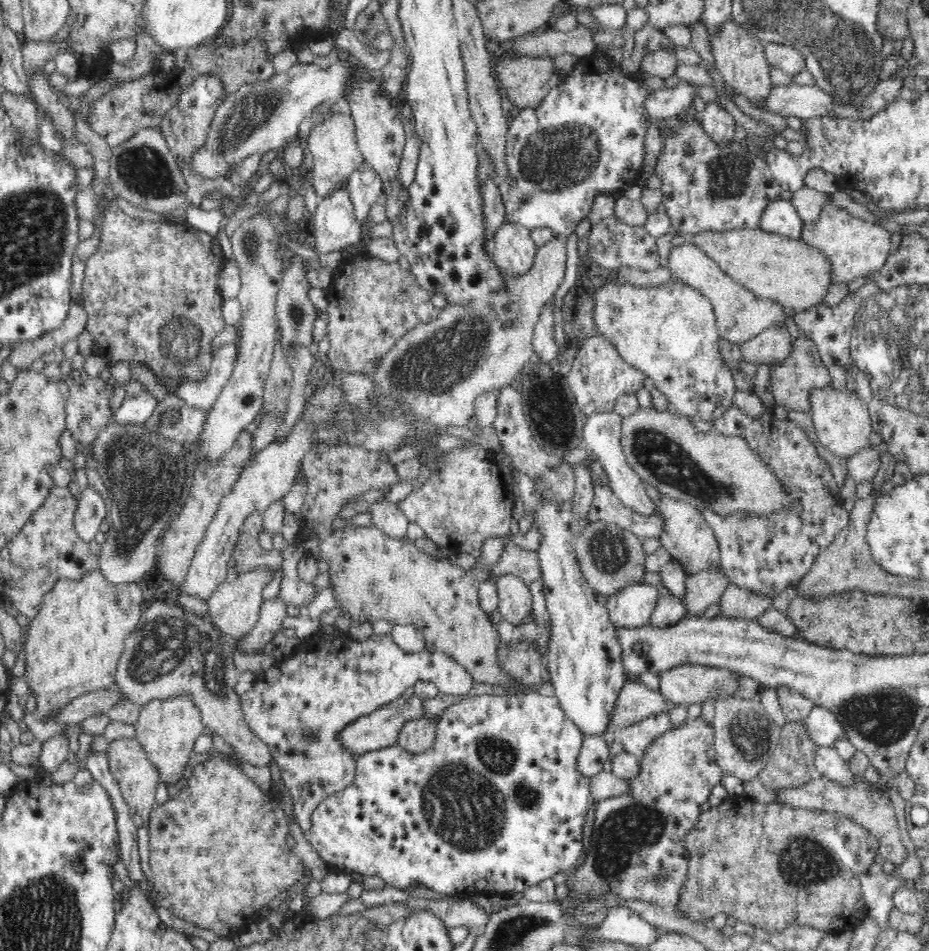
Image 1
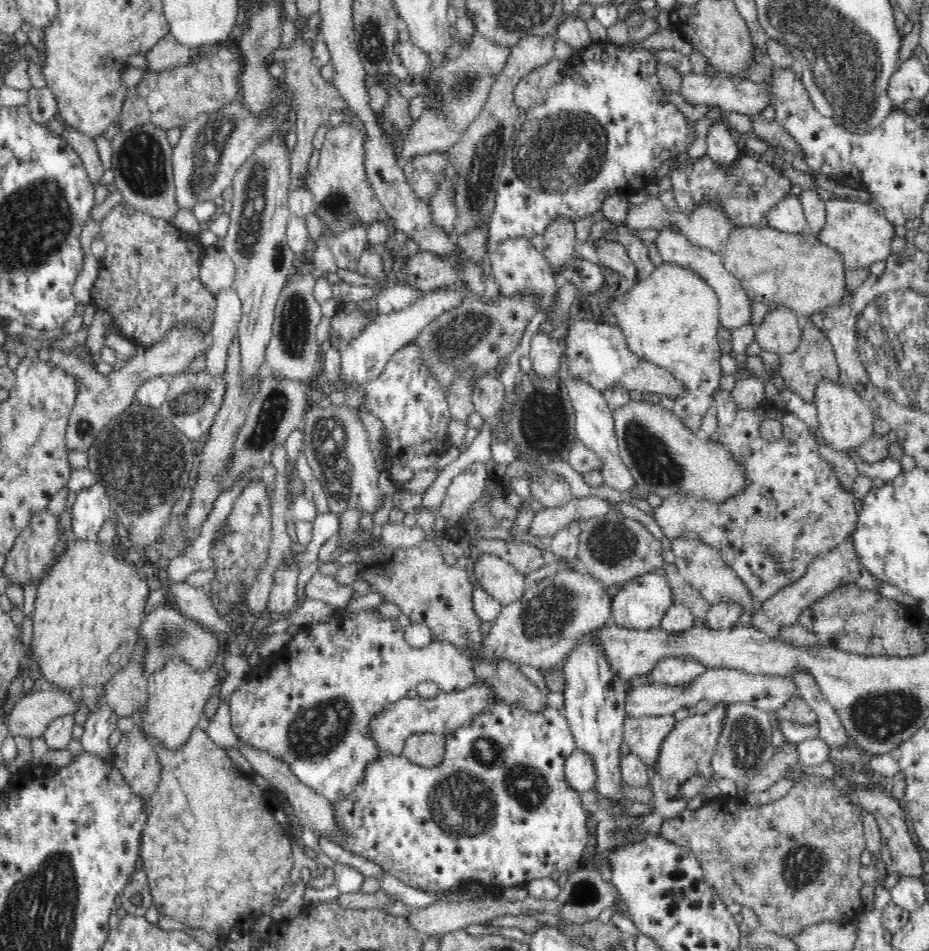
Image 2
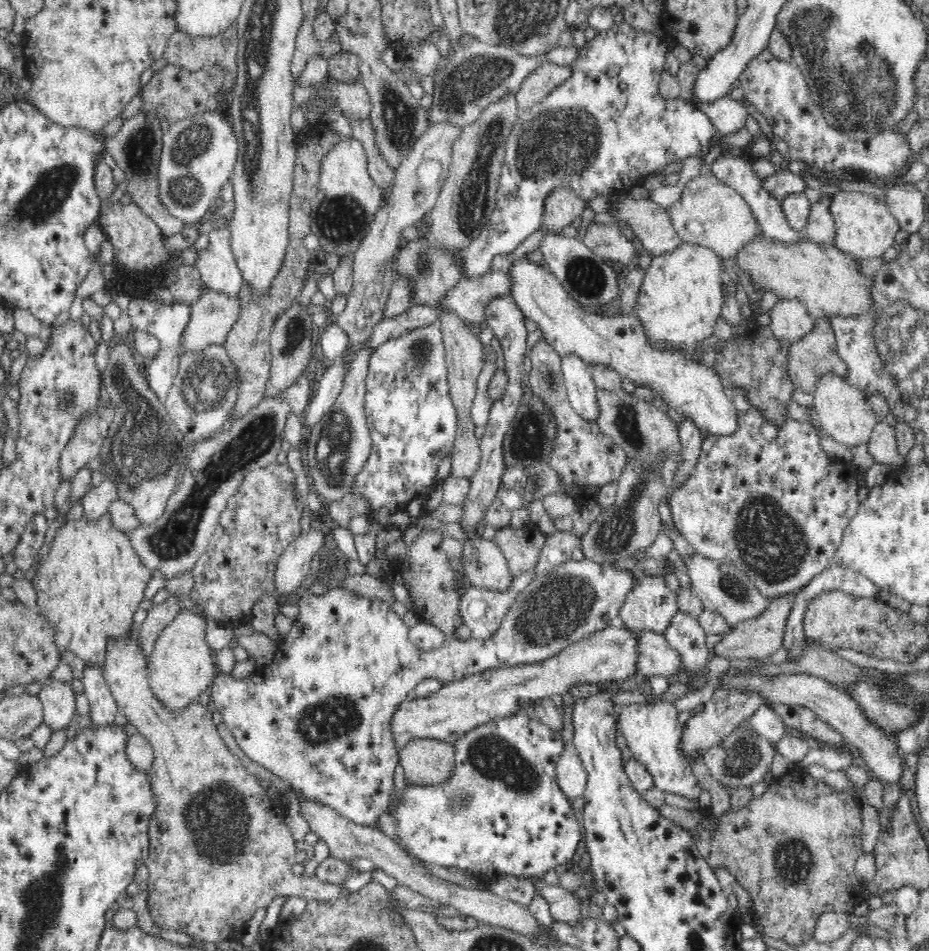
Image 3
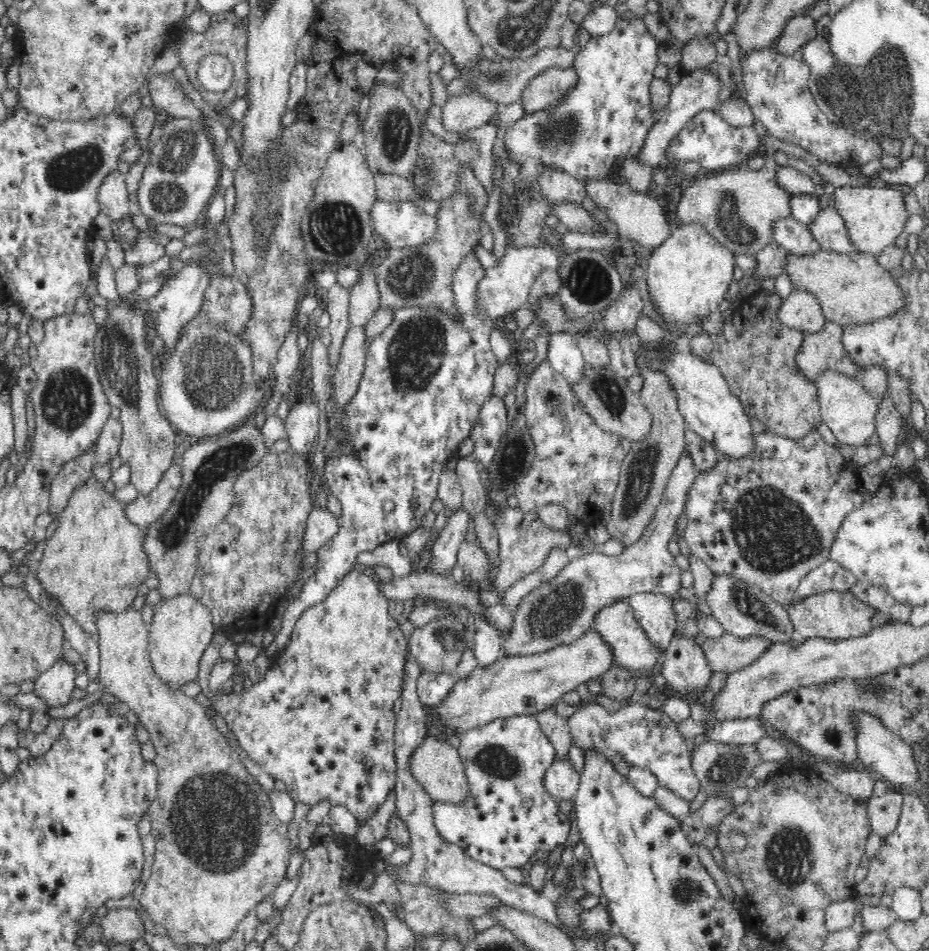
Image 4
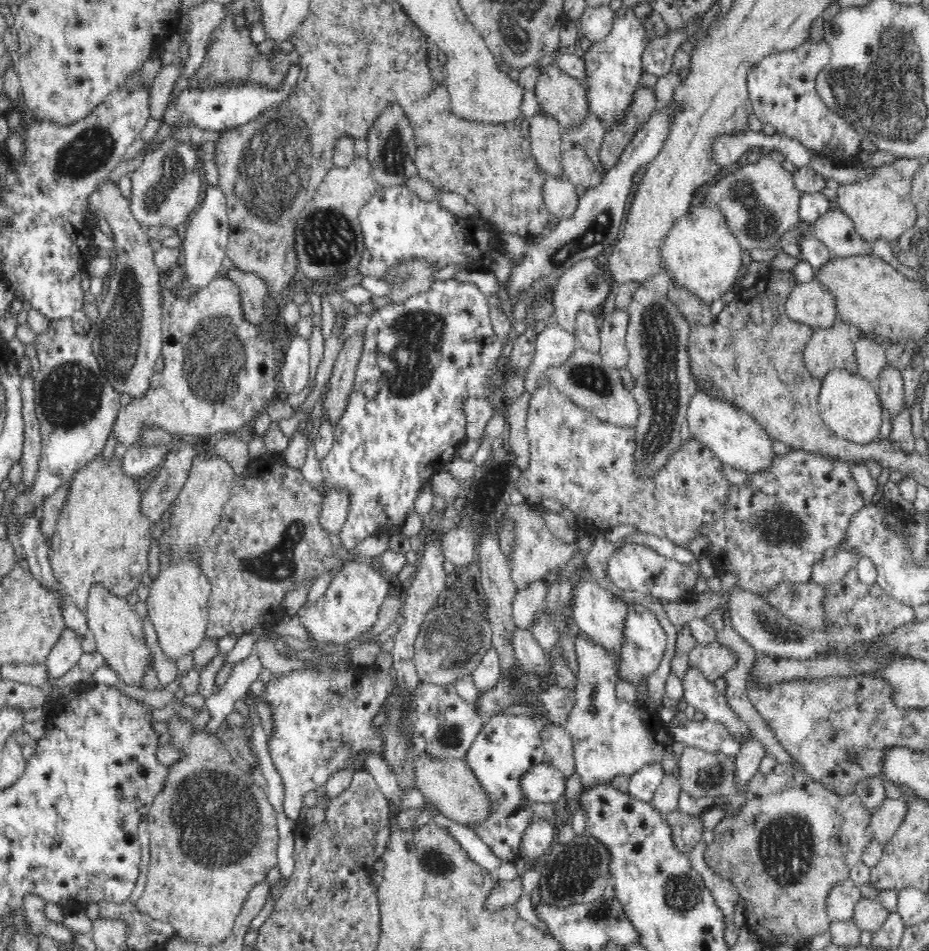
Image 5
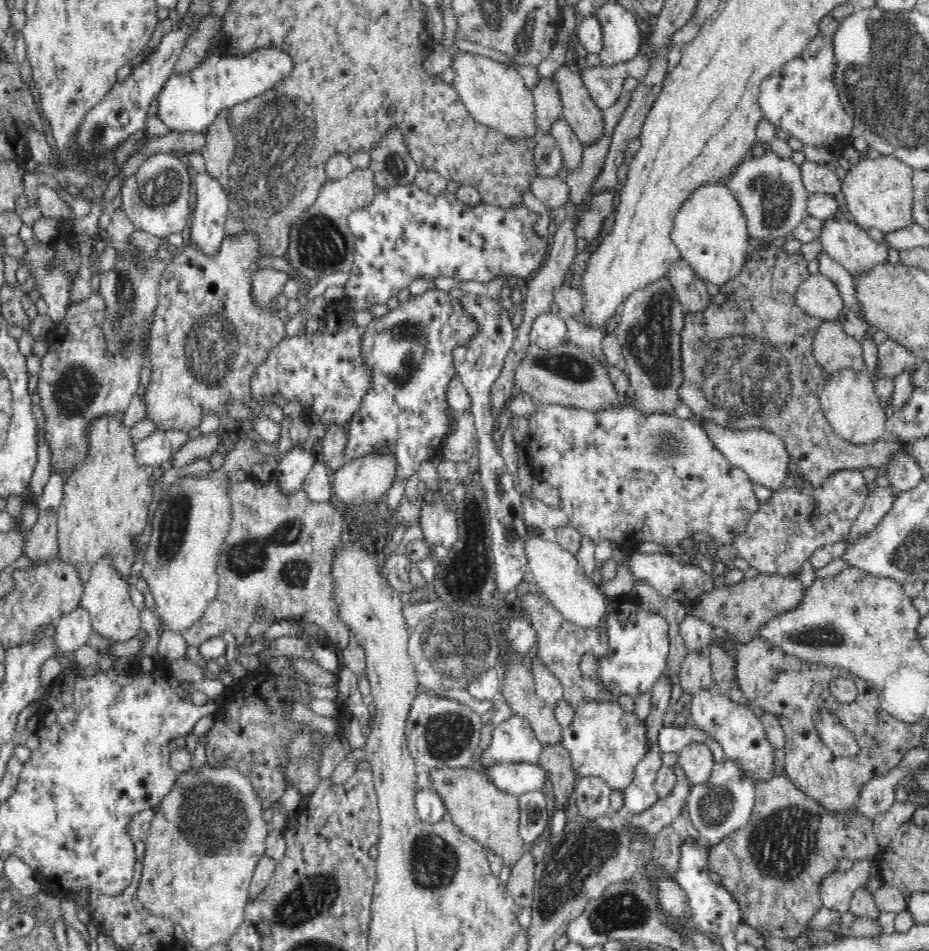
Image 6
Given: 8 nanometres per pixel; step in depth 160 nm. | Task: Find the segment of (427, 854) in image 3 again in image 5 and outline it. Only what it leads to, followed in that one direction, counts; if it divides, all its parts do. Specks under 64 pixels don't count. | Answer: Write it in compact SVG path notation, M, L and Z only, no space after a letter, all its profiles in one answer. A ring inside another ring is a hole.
M498 714L485 718L476 742L470 746L466 754L466 762L480 779L484 789L495 800L495 812L489 822L475 827L472 831L506 862L516 862L522 842L522 832L534 818L532 811L524 811L526 796L523 796L523 792L519 789L517 780L532 765L542 763L544 751L541 731L530 717Z

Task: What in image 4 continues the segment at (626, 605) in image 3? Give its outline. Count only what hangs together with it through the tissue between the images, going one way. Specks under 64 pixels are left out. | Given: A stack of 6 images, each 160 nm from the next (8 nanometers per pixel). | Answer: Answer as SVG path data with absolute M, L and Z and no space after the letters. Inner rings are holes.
M638 593L629 599L635 620L643 630L647 642L664 654L676 630L676 614L672 598L661 594Z

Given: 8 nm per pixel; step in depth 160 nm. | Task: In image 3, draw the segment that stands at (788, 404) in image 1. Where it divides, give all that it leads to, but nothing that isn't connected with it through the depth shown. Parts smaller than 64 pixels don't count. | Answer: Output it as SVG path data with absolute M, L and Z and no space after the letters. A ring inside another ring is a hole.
M829 319L816 320L817 326L812 333L806 334L802 339L794 341L790 346L788 369L790 378L798 390L804 393L814 393L819 376L824 373L834 373L846 377L848 368L846 362L839 356L835 331Z

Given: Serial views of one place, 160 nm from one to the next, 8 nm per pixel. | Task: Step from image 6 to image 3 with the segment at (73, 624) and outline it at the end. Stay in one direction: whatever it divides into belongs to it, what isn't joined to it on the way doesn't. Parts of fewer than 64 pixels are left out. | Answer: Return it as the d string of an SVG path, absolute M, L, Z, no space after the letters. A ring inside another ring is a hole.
M48 678L42 683L37 697L43 704L43 722L54 732L64 730L74 721L76 694L70 682Z

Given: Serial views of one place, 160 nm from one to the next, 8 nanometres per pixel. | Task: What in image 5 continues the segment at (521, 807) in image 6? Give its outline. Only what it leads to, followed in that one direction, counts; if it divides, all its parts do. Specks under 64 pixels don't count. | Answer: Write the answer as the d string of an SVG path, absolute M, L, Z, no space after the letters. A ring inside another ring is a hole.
M536 816L530 820L528 826L522 832L522 850L528 858L528 863L534 866L546 850L551 848L553 839L556 837L555 828L546 820Z

